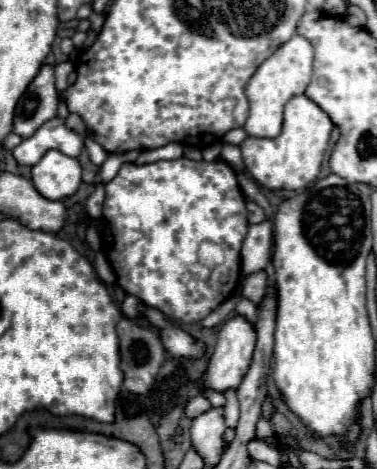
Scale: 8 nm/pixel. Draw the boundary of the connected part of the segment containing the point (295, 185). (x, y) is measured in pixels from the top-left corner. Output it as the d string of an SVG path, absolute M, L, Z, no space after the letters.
M294 96L284 108L280 136L272 140L250 136L240 144L244 166L266 190L302 190L320 174L320 164L324 160L332 128L330 118L312 100L306 96Z

